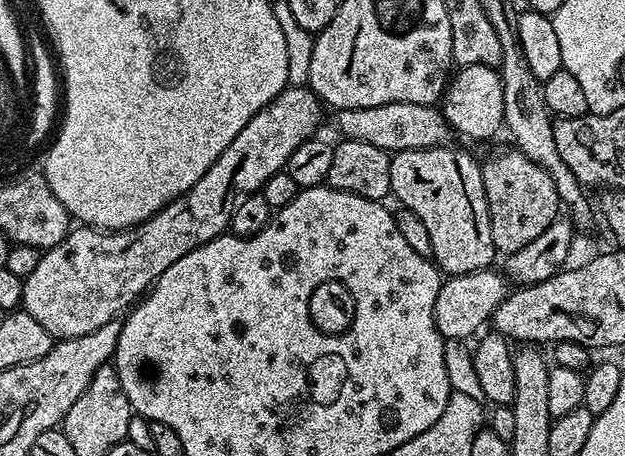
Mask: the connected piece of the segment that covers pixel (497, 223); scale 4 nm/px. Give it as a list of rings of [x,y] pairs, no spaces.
[[[512,147],[509,150],[509,153],[502,153],[488,162],[485,160],[480,171],[490,215],[490,235],[494,247],[504,255],[534,243],[534,239],[538,239],[538,235],[542,235],[546,227],[550,227],[557,221],[559,213],[556,212],[562,209],[558,191],[555,190],[554,181],[550,175],[538,164],[531,162],[526,155],[520,153],[518,148]]]

